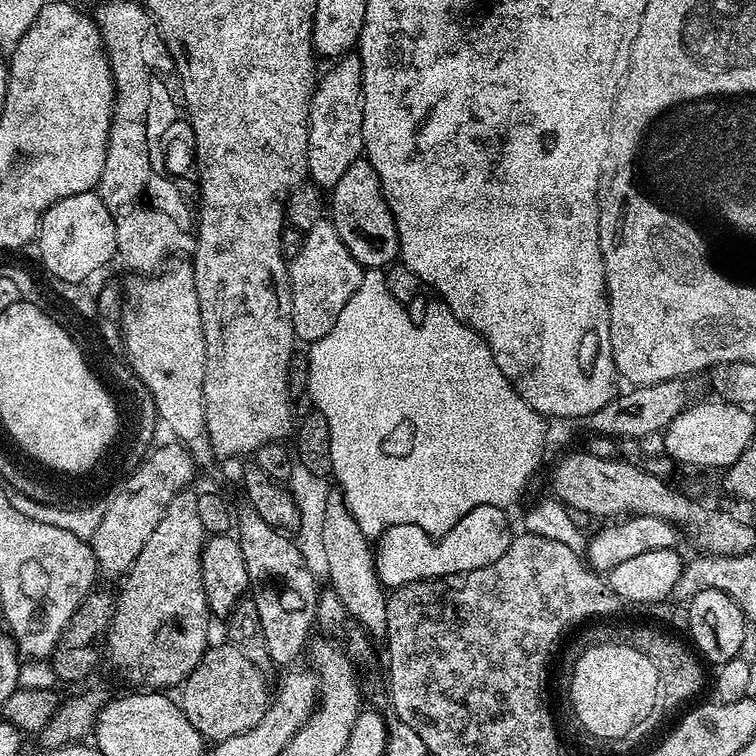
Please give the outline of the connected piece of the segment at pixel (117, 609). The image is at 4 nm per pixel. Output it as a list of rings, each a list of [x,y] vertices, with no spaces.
[[[185,490],[176,493],[170,502],[162,522],[154,526],[154,534],[146,538],[142,554],[132,563],[123,577],[124,585],[114,596],[112,623],[106,633],[106,660],[109,660],[120,672],[128,672],[136,686],[148,690],[172,690],[183,685],[184,679],[198,666],[209,647],[208,599],[202,582],[202,562],[200,555],[204,549],[206,533],[198,518],[198,495],[195,491]]]

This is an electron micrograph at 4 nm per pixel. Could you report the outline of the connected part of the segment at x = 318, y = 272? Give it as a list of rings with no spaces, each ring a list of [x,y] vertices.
[[[325,218],[318,222],[318,226],[310,226],[310,230],[304,233],[302,250],[298,250],[298,254],[291,257],[288,269],[288,285],[292,287],[292,331],[295,339],[305,340],[305,345],[311,346],[317,340],[326,338],[334,322],[338,322],[338,314],[342,314],[342,306],[346,306],[354,290],[358,290],[364,273],[365,269],[360,267],[354,254],[346,250],[346,242],[338,238],[338,230],[334,230],[331,219]]]

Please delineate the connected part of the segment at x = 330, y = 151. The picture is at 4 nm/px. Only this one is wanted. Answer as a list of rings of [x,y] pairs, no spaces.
[[[345,54],[335,61],[336,64],[328,73],[321,75],[316,82],[316,89],[312,92],[312,105],[308,111],[308,174],[307,179],[321,190],[331,190],[346,174],[346,166],[361,159],[364,151],[362,138],[362,62],[359,55]]]

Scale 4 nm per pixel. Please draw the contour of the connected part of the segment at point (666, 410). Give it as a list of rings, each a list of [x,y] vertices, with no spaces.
[[[687,379],[667,380],[657,384],[641,384],[633,387],[632,392],[621,391],[615,400],[611,400],[602,410],[598,410],[593,416],[587,417],[586,424],[592,427],[591,431],[602,436],[613,438],[628,437],[639,440],[646,434],[663,432],[668,423],[690,403],[688,397]]]

